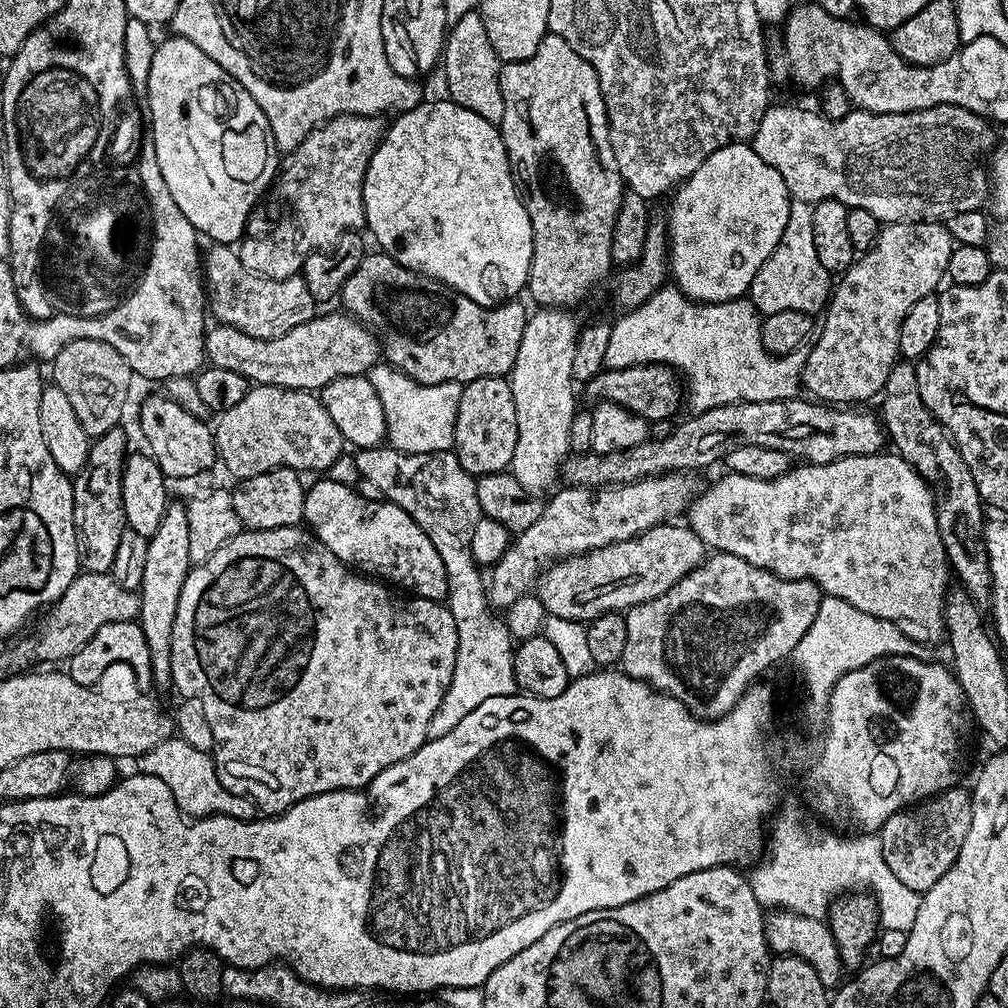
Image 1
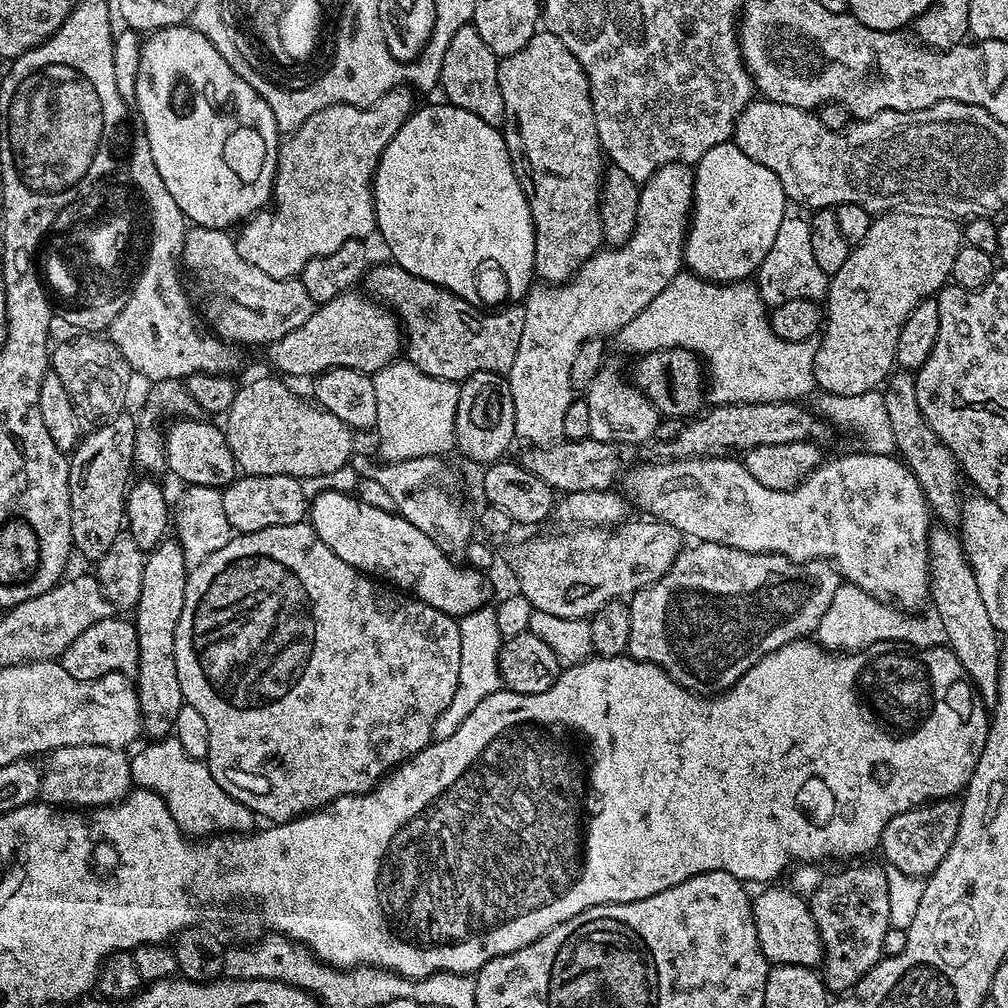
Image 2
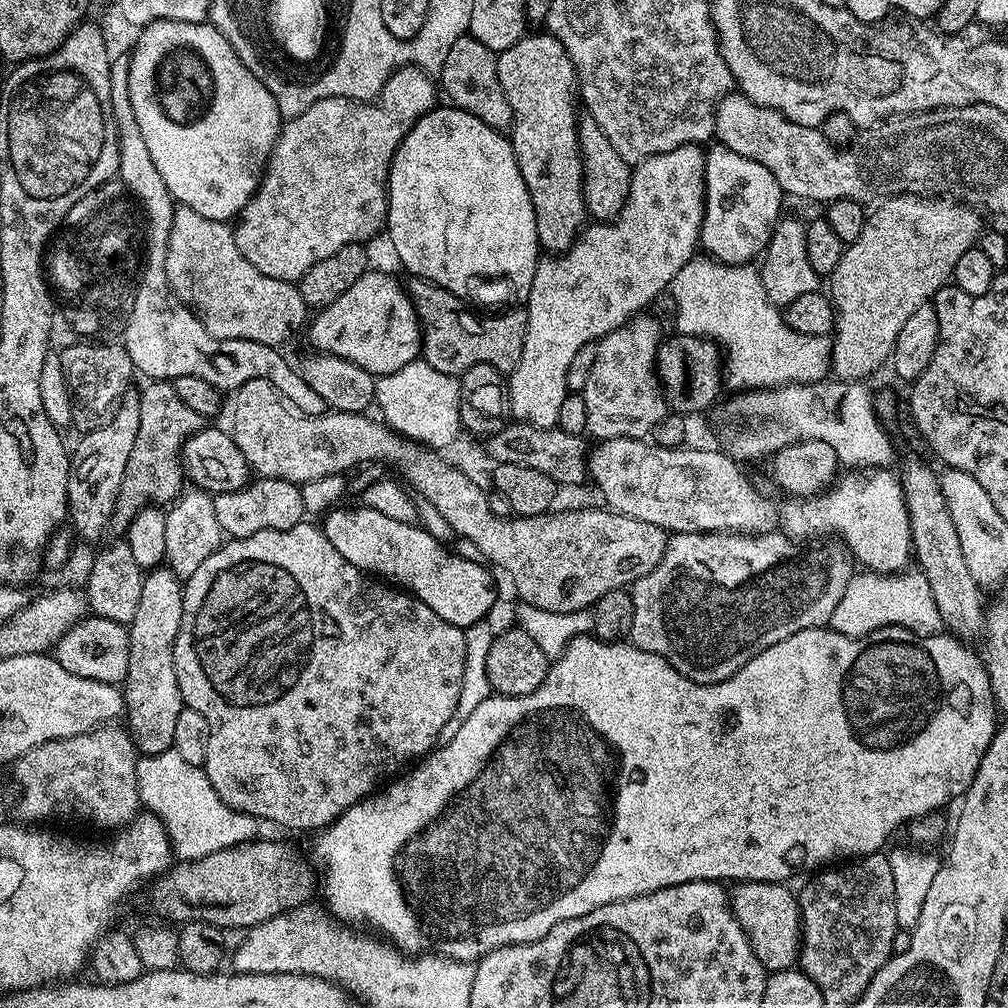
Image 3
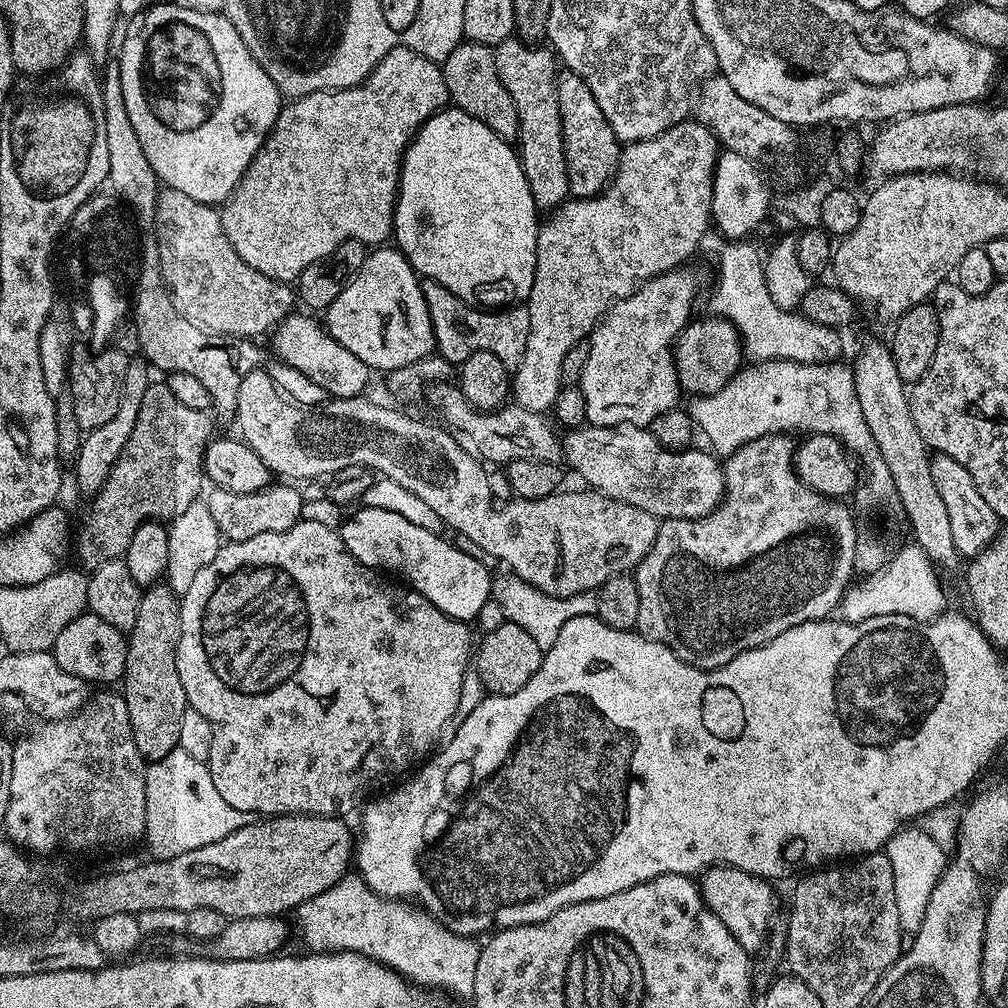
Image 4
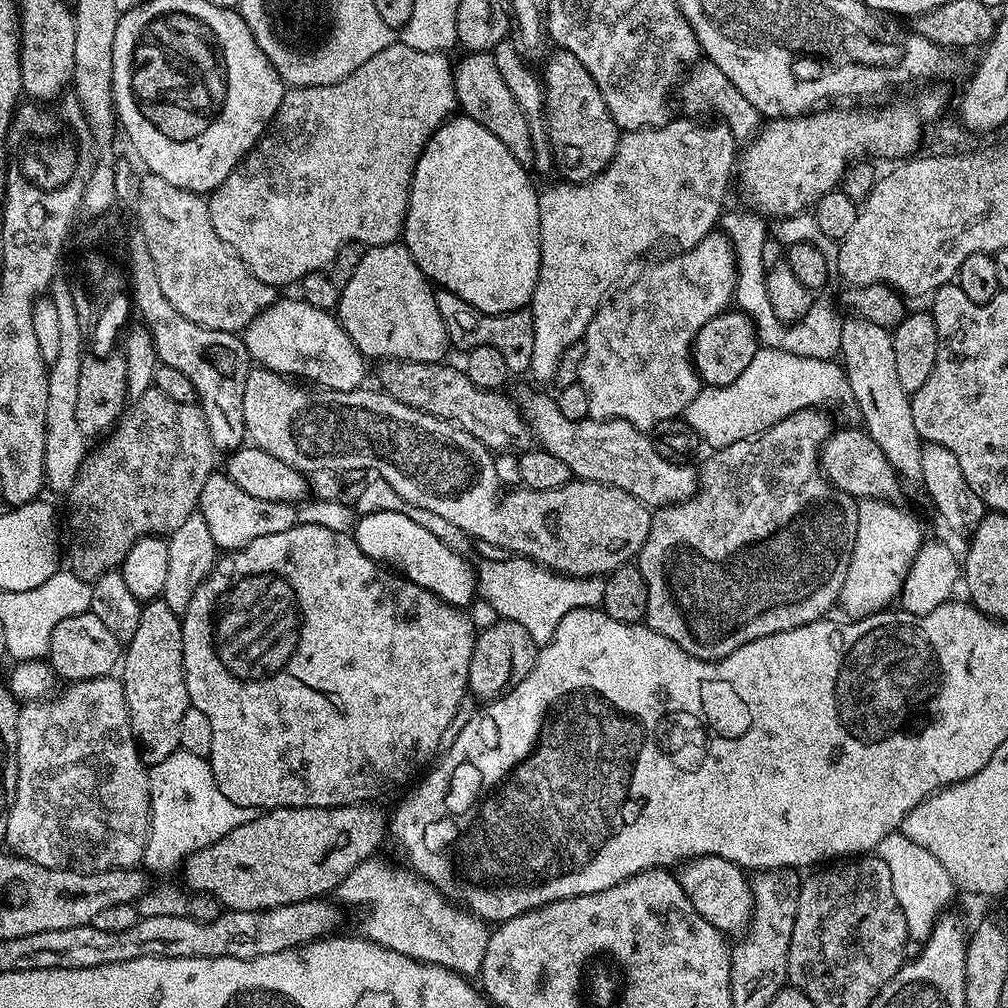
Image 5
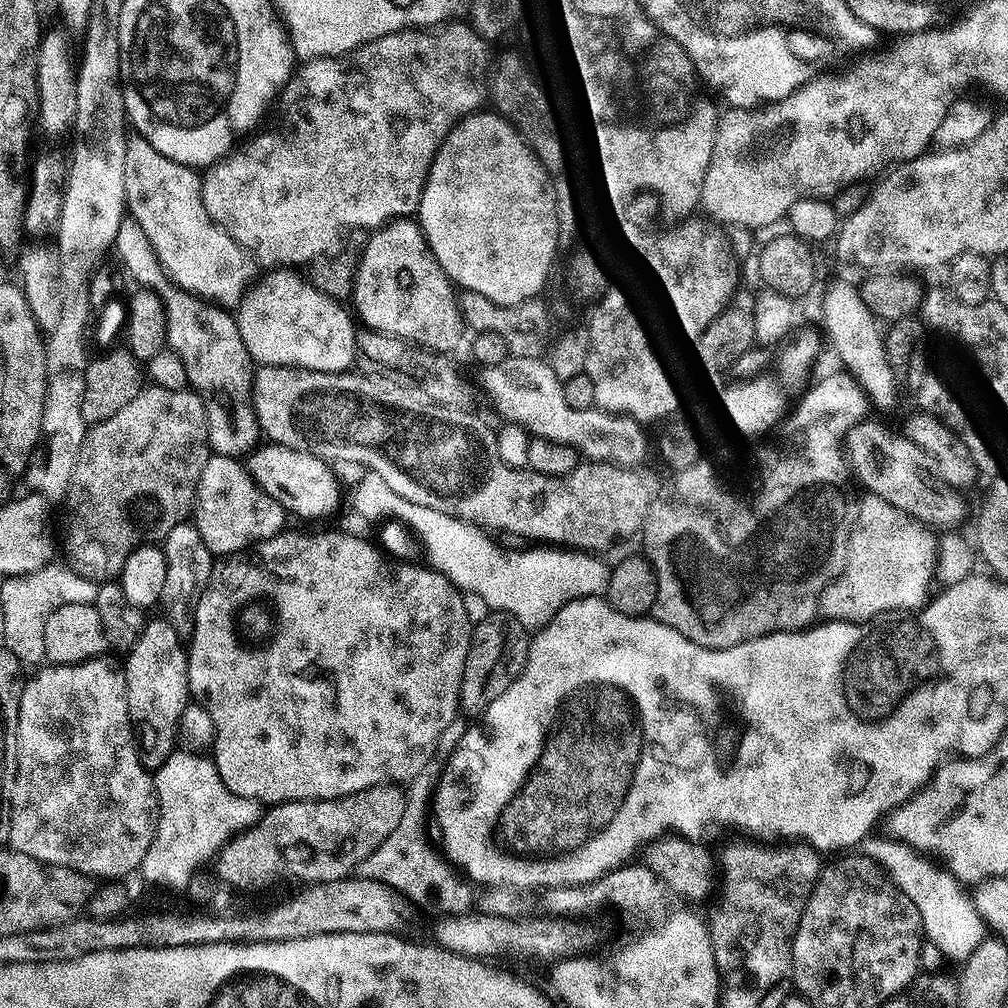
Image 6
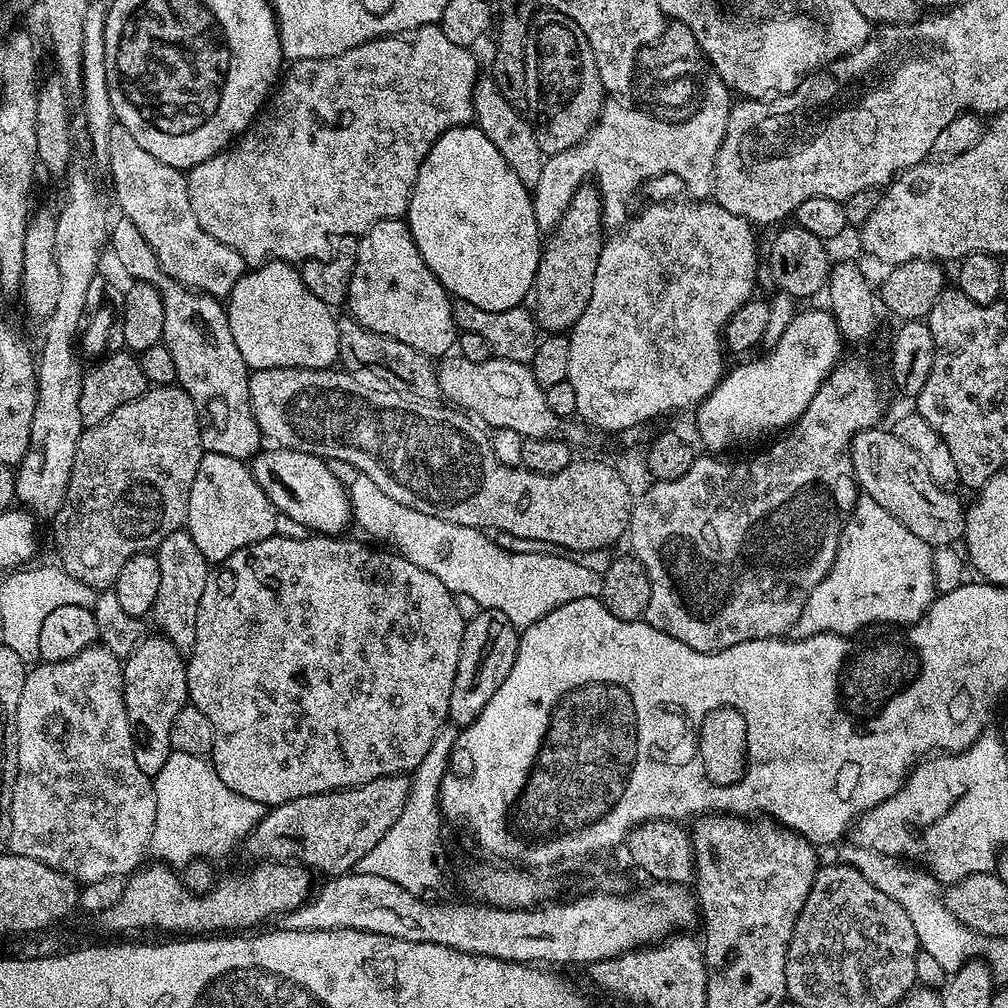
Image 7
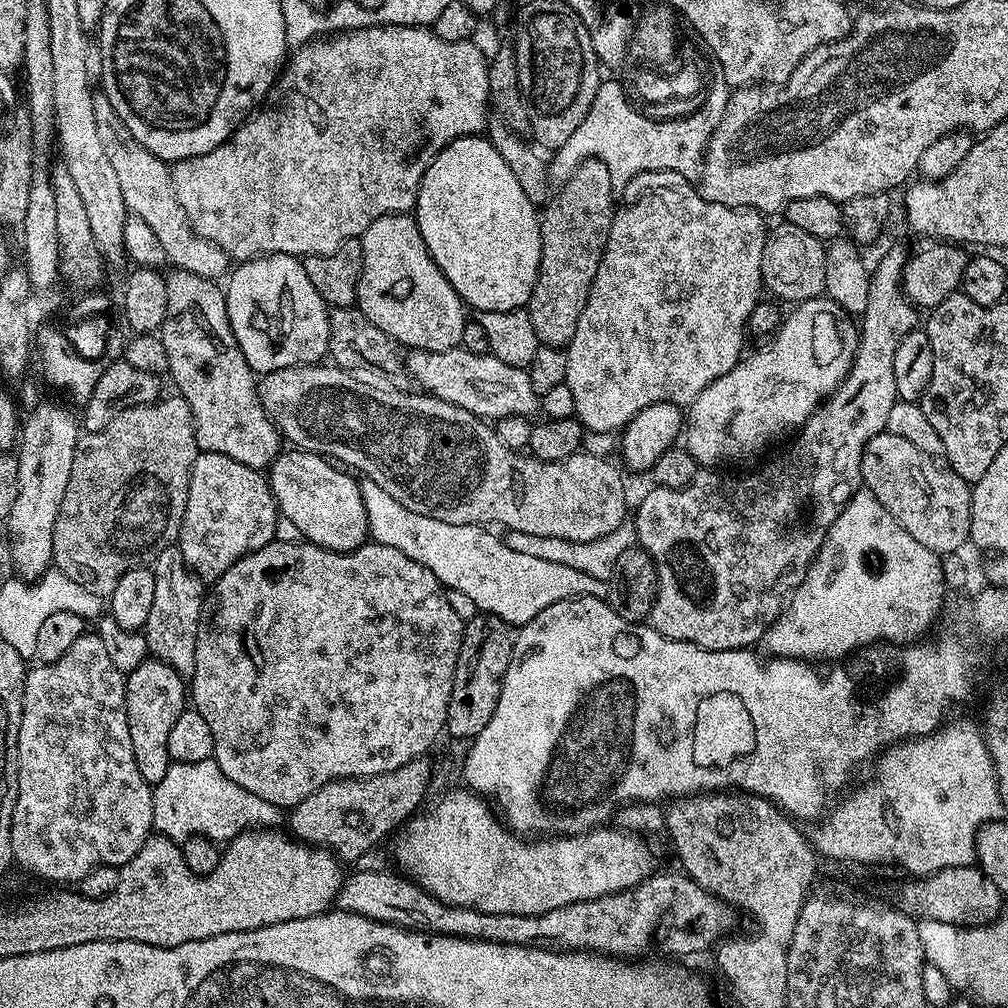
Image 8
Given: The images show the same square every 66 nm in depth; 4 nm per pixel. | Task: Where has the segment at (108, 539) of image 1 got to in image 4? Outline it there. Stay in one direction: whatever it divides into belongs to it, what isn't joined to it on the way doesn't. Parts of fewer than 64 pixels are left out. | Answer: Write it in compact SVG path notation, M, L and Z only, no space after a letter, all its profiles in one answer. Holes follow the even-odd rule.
M143 358L129 359L124 375L124 385L118 398L118 410L114 410L114 418L102 422L102 426L91 429L81 439L80 450L74 457L76 463L76 484L87 494L94 494L104 485L114 462L122 454L126 442L130 438L130 430L134 430L134 422L138 422L138 410L142 410L142 398L146 398L146 390L150 383L150 365Z

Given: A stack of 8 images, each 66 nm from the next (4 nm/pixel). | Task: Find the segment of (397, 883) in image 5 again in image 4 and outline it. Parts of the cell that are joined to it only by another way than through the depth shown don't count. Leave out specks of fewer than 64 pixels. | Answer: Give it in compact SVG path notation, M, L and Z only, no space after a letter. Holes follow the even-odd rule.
M345 874L330 890L302 902L294 909L295 916L296 924L300 927L300 940L308 947L305 949L309 953L361 952L371 960L393 968L405 980L425 990L439 990L453 997L471 997L474 974L478 974L481 945L471 936L460 936L452 932L440 921L432 919L427 912L403 899L379 896L358 874Z

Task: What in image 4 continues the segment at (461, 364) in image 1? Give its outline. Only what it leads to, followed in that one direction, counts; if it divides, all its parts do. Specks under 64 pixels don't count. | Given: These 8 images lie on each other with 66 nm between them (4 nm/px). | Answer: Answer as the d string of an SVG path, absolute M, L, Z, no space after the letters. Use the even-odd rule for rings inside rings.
M424 280L424 297L426 298L426 306L430 310L430 318L434 326L434 334L436 335L435 351L439 353L443 359L447 360L449 365L459 366L464 363L464 359L468 356L469 352L476 352L478 350L486 350L498 354L498 358L502 358L502 362L508 369L514 370L520 365L520 359L524 357L526 350L526 342L530 334L530 314L527 307L512 306L507 309L508 316L500 316L504 314L497 314L492 310L477 311L476 320L472 320L467 324L466 321L460 317L460 308L462 309L461 301L456 297L451 296L449 292L442 291L440 285L434 283L432 280ZM465 332L464 344L465 348L459 348L458 345L452 344L452 336L460 336Z

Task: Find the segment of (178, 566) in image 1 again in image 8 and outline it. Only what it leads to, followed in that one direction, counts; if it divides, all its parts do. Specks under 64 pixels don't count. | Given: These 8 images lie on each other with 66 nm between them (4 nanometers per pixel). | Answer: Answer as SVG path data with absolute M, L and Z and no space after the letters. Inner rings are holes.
M149 658L142 662L133 672L127 673L124 681L124 697L126 698L126 722L130 726L130 746L134 746L134 762L138 762L138 771L146 782L155 786L162 782L170 763L168 747L170 746L170 729L178 722L180 715L186 710L186 680L166 662Z

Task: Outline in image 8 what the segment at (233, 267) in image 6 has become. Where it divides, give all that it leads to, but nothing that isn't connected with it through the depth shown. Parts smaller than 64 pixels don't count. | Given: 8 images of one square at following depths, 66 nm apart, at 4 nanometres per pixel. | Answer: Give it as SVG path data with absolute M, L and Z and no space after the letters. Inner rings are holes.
M102 90L94 95L94 122L98 125L98 139L106 150L106 158L110 158L110 166L114 166L118 182L122 185L122 198L129 213L141 217L154 230L155 237L165 250L167 263L173 269L181 268L207 280L219 281L227 277L230 272L230 257L190 226L174 194L169 165L150 154L150 150L146 150L146 146L142 146L142 142L138 142L138 138L134 138L130 130L126 130L126 122L118 118L118 110L114 110L110 98Z

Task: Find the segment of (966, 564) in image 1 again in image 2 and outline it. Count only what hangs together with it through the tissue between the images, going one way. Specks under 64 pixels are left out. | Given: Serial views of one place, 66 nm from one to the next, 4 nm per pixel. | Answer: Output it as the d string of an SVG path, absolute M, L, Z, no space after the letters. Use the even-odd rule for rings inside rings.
M896 370L884 381L882 385L884 401L886 402L886 415L890 417L890 427L894 433L896 452L899 459L907 464L920 483L928 502L931 515L936 516L941 525L956 526L960 522L961 497L956 497L956 483L962 480L956 455L944 445L944 442L930 430L926 418L922 418L922 410L918 410L918 390L916 377L911 371Z

